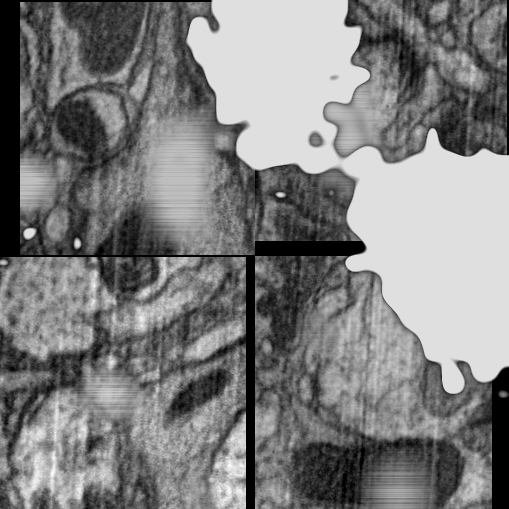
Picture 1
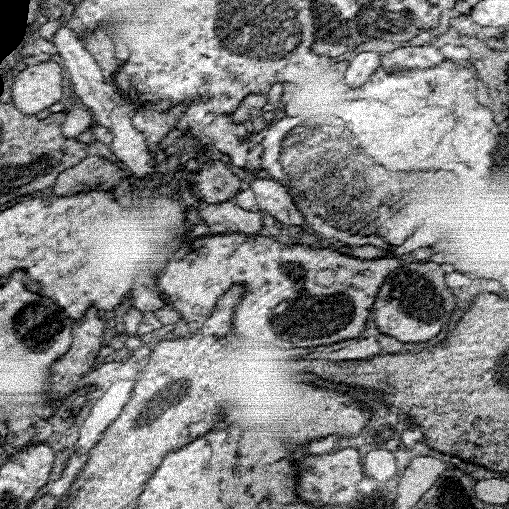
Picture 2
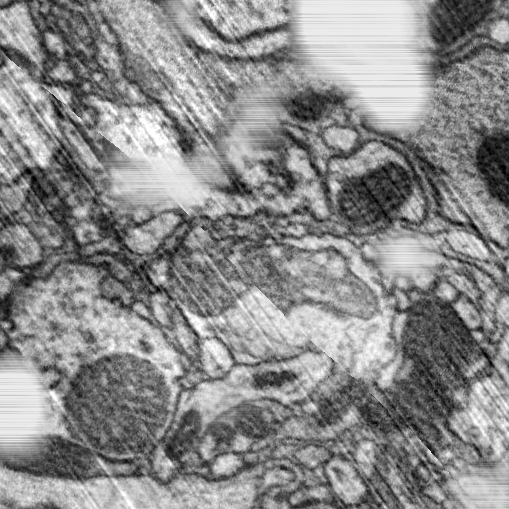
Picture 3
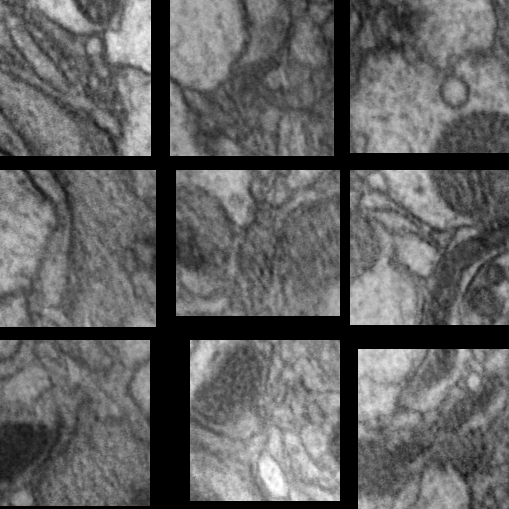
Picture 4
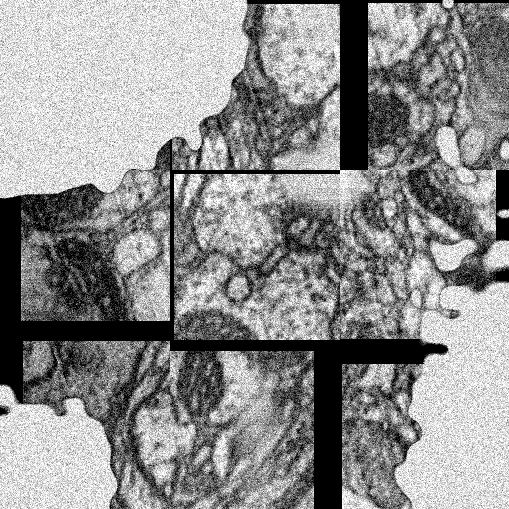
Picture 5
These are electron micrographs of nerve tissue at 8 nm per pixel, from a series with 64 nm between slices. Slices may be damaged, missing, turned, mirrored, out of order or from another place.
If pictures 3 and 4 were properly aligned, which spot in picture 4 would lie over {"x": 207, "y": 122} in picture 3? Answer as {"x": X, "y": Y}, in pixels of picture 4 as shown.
{"x": 136, "y": 199}

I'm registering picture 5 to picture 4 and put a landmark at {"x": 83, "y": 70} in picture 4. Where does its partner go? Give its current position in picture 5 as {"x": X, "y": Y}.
{"x": 218, "y": 460}

